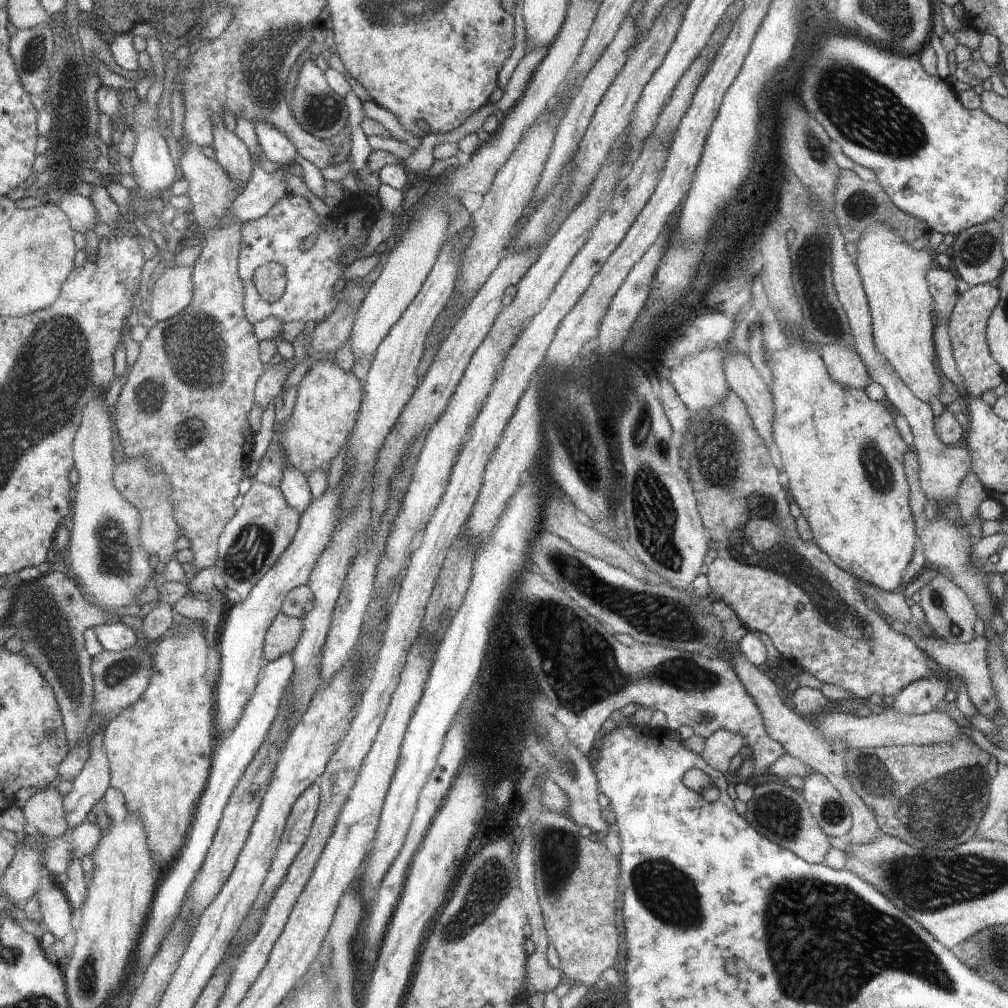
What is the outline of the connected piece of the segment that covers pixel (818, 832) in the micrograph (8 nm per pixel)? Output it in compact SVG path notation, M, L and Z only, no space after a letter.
M770 780L758 784L754 788L752 798L747 802L746 816L758 832L796 853L796 856L803 857L805 861L822 863L826 852L831 848L828 835L812 816L800 790L790 788L784 781Z

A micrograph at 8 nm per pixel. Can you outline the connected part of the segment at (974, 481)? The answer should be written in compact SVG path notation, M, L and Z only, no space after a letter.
M970 471L962 479L955 498L963 518L963 526L975 542L982 538L981 526L984 522L979 517L977 508L987 496L983 483L977 477L977 474Z

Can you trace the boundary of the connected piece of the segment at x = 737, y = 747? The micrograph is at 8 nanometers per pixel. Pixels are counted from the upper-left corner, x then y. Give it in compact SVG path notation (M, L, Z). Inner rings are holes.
M720 729L705 739L701 755L712 768L725 774L730 760L738 752L745 753L746 746L747 742L741 734Z

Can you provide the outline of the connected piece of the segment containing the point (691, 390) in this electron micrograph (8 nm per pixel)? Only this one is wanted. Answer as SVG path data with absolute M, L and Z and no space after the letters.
M712 349L686 355L677 367L669 367L668 380L673 384L684 406L694 412L719 403L730 390L723 371L722 352Z

